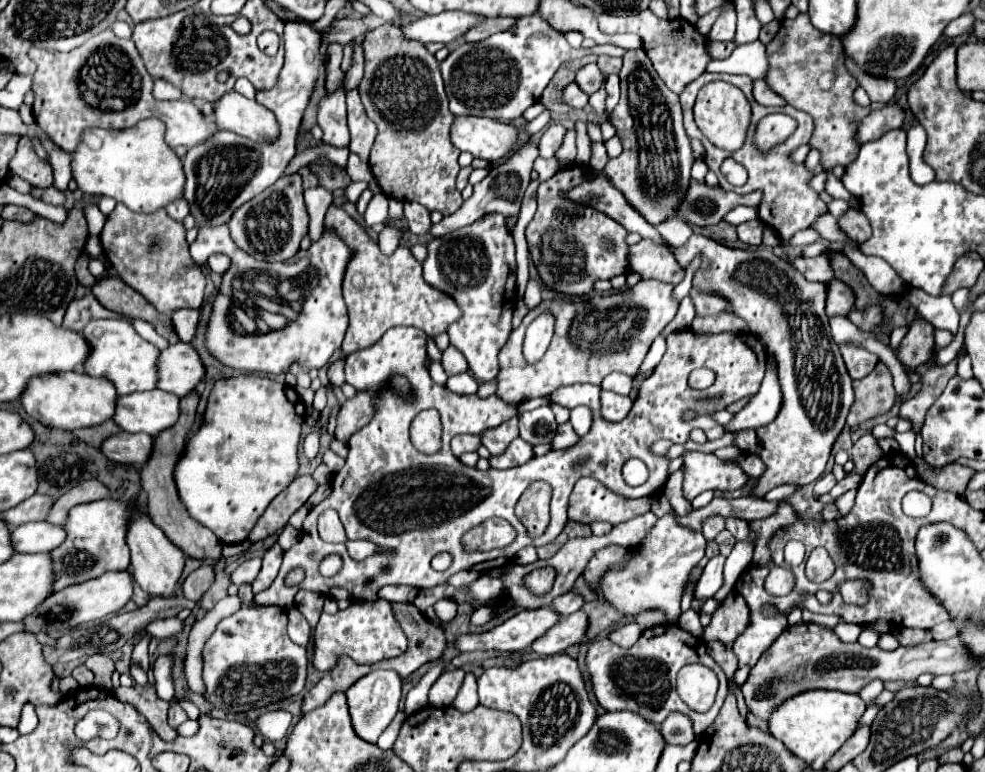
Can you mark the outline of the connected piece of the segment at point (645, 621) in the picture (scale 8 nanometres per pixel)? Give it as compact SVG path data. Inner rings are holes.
M649 609L649 611L641 611L635 617L635 623L641 627L641 629L649 629L649 627L655 627L655 625L663 625L665 623L665 613L659 611L659 609Z

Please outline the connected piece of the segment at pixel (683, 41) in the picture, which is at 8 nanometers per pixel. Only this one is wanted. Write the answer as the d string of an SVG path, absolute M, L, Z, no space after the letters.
M645 9L643 13L631 17L615 17L615 15L599 15L599 29L603 33L637 33L643 39L643 49L651 59L655 71L663 71L663 81L675 93L683 91L683 85L691 83L695 77L705 73L707 63L711 61L705 51L705 41L695 33L695 27L685 19L659 19L653 11Z

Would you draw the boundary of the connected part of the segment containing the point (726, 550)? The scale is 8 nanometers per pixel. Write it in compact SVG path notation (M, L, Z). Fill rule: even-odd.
M725 529L725 531L721 531L719 535L717 535L717 543L719 543L719 549L721 549L721 555L729 555L731 553L731 549L733 549L733 543L735 543L735 539L733 539L733 535Z

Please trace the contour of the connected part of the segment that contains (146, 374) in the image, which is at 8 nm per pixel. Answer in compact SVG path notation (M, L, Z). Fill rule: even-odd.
M99 319L87 323L81 335L89 343L89 355L83 363L83 371L91 377L103 377L115 385L117 395L129 395L133 391L147 391L155 387L155 361L159 349L137 335L129 319Z

